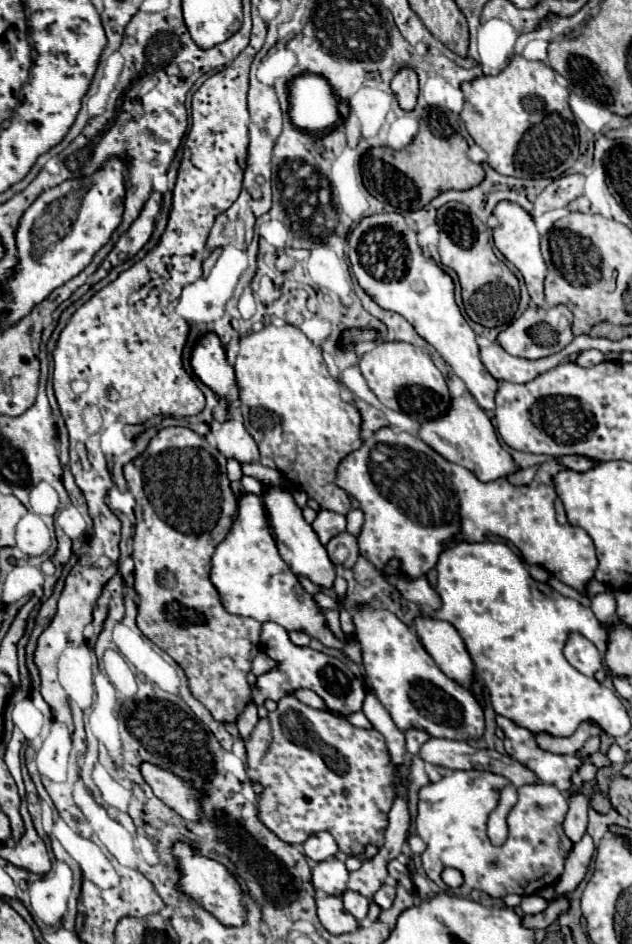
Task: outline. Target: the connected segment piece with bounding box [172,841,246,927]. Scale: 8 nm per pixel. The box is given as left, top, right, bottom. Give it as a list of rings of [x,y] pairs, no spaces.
[[[176,841],[172,845],[172,855],[178,859],[178,871],[180,871],[178,889],[184,895],[188,895],[194,903],[198,903],[208,913],[212,913],[226,927],[242,927],[246,923],[246,909],[242,905],[244,899],[242,887],[222,863],[202,855],[194,845],[186,841]]]

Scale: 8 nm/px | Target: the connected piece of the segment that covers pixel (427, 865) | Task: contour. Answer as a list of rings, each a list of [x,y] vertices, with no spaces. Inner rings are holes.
[[[454,771],[446,777],[442,777],[438,783],[430,783],[420,789],[420,799],[418,799],[418,817],[416,817],[416,833],[426,841],[426,851],[422,853],[422,865],[426,875],[440,887],[446,889],[448,893],[454,893],[458,897],[468,897],[474,889],[480,889],[488,893],[490,897],[506,897],[508,893],[518,893],[518,895],[534,895],[546,885],[554,885],[564,871],[564,861],[568,851],[572,849],[572,841],[564,835],[562,821],[568,811],[568,801],[566,797],[552,785],[524,785],[518,789],[518,803],[512,807],[508,815],[508,839],[502,847],[494,847],[486,835],[486,819],[490,811],[498,805],[500,791],[508,785],[510,781],[506,777],[488,773],[488,771]],[[444,867],[454,867],[464,873],[464,885],[458,889],[450,889],[442,883],[440,873]]]

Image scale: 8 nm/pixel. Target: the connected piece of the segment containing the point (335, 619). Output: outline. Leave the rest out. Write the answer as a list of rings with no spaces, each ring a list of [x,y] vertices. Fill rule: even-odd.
[[[330,609],[330,611],[326,611],[326,621],[328,621],[328,625],[330,625],[332,633],[334,633],[334,635],[336,635],[340,641],[346,641],[346,643],[348,643],[348,635],[344,635],[344,631],[340,629],[338,609]]]

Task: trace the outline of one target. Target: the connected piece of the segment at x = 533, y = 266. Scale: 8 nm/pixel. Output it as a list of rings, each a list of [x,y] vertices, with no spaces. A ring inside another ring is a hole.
[[[500,201],[494,209],[494,215],[498,219],[498,227],[494,229],[494,245],[500,249],[500,253],[510,263],[514,263],[520,269],[520,273],[524,275],[524,283],[528,287],[528,293],[530,293],[532,301],[538,307],[546,307],[544,291],[542,291],[544,277],[546,277],[546,263],[540,255],[540,235],[538,235],[538,229],[534,225],[532,215],[528,211],[524,211],[518,203],[512,203],[512,201]]]

